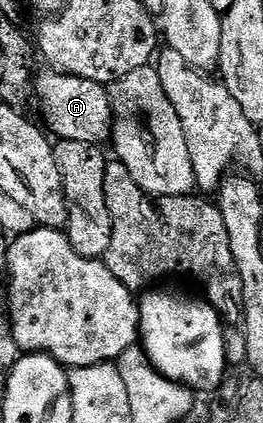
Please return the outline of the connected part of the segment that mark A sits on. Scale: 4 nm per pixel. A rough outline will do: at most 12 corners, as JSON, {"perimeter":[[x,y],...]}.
{"perimeter":[[45,70],[36,103],[58,139],[105,144],[114,104],[103,84]]}

